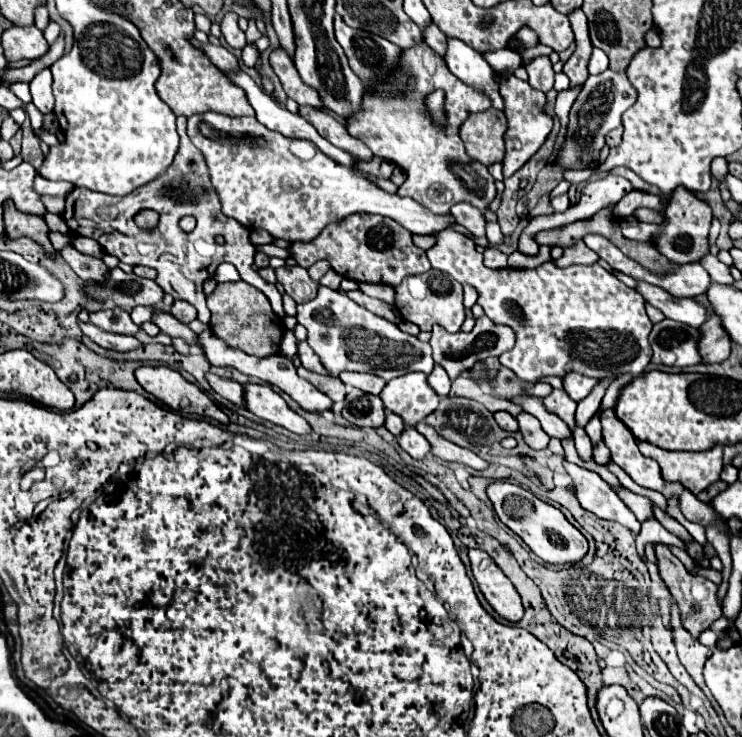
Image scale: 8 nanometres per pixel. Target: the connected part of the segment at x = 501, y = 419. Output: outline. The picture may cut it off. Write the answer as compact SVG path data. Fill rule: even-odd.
M494 412L494 420L498 422L500 428L504 428L504 430L508 430L508 432L516 432L516 430L518 430L516 418L514 418L512 414L508 414L508 412Z

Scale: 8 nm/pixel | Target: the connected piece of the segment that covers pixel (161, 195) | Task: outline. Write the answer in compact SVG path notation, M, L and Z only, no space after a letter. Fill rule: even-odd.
M178 118L176 120L178 124L178 134L180 134L180 146L178 146L178 152L174 156L174 162L172 166L168 168L168 172L160 178L156 178L156 182L150 182L150 186L142 186L140 190L134 190L132 194L126 194L126 196L108 196L108 194L102 194L102 192L92 192L88 188L74 188L68 198L66 198L66 210L64 210L64 220L68 224L68 228L74 232L74 234L80 234L80 236L88 236L88 238L94 238L96 242L100 242L100 246L108 252L108 254L114 254L120 258L120 262L124 264L130 264L130 266L148 266L148 268L154 268L158 272L158 278L156 282L160 284L160 288L168 294L172 294L174 298L180 298L180 300L186 300L190 302L196 310L198 310L198 320L202 322L210 322L210 310L206 306L206 296L202 292L202 282L212 278L218 264L222 262L230 262L238 268L240 276L244 282L250 282L252 286L256 286L258 290L262 290L270 304L272 304L272 310L284 318L284 308L282 308L282 294L276 290L274 284L262 280L258 276L258 272L254 270L254 252L256 248L252 246L252 242L248 240L248 234L250 230L240 226L240 222L236 222L234 218L226 218L224 214L220 214L220 202L216 202L216 194L212 194L212 184L208 182L208 172L204 166L192 166L192 160L194 156L200 156L200 154L192 154L192 140L188 138L186 134L186 118ZM144 208L150 208L150 210L156 210L160 214L160 222L158 226L152 230L152 232L144 232L140 230L136 224L134 224L134 214L144 210ZM182 216L196 216L196 228L192 232L184 232L180 226L178 226L178 220ZM222 234L226 238L226 244L216 244L216 236Z

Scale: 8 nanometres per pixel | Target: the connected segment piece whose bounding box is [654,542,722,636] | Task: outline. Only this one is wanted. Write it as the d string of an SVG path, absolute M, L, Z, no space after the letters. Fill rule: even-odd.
M654 544L654 552L658 556L658 568L660 568L660 576L664 578L664 582L668 584L670 588L670 594L672 598L678 602L680 606L680 612L682 612L682 624L684 628L692 634L692 636L698 636L702 630L710 628L710 624L722 616L722 606L720 606L720 600L718 600L718 586L708 580L708 578L702 578L702 576L694 576L694 574L688 574L686 566L670 552L670 546L668 544Z

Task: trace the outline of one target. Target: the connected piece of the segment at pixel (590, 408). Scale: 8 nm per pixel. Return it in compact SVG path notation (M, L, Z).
M602 380L602 384L598 384L596 390L592 390L592 394L588 394L588 398L578 402L578 410L576 410L576 424L578 426L584 428L592 420L592 416L598 412L606 386L608 386L608 380Z

